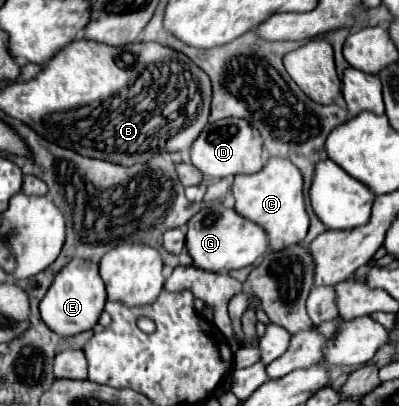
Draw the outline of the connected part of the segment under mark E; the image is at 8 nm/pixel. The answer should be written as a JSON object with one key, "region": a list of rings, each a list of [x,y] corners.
{"region":[[[72,260],[70,264],[66,264],[66,268],[62,268],[62,272],[58,272],[50,290],[46,292],[46,296],[40,302],[42,322],[54,334],[64,336],[64,338],[92,330],[102,314],[104,304],[106,304],[104,294],[106,292],[104,292],[102,278],[98,274],[98,264],[88,262],[88,260]]]}

